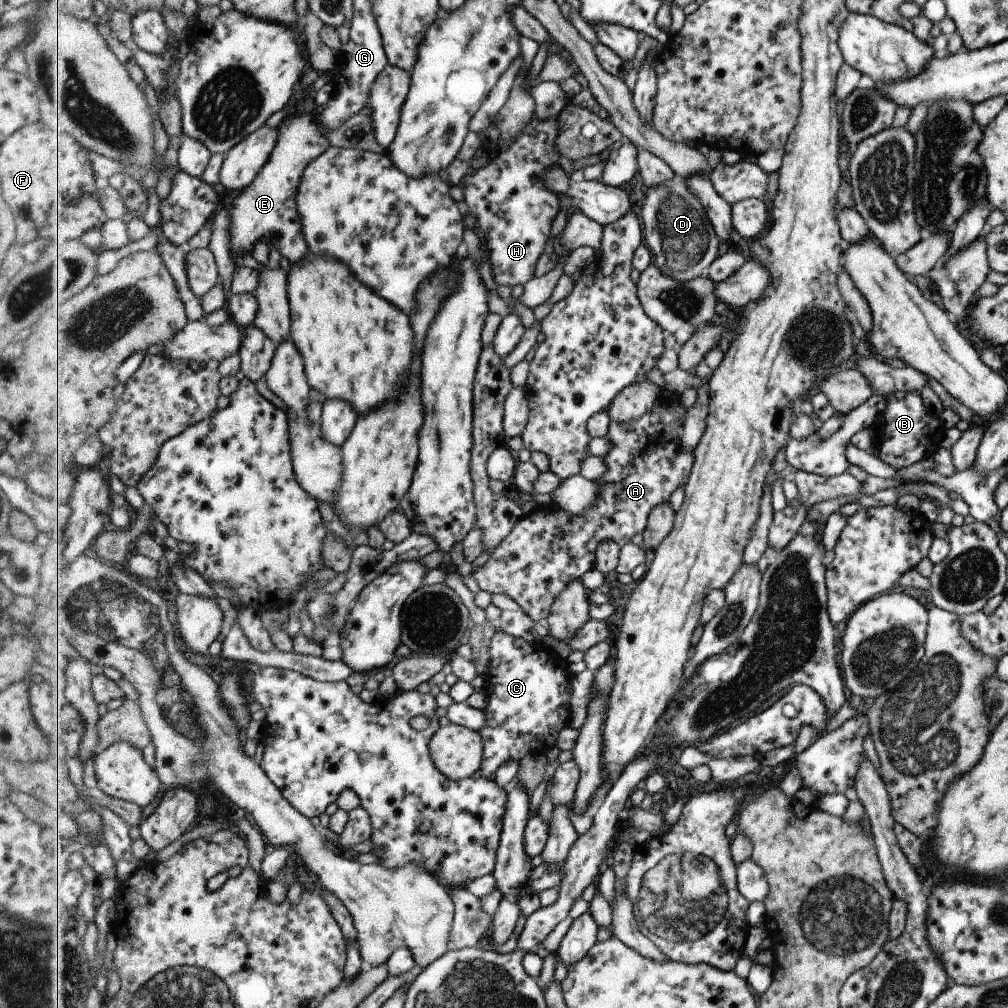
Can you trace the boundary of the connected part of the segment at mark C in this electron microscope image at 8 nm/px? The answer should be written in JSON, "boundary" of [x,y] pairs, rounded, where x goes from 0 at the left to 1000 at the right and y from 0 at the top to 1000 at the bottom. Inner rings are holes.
{"boundary":[[[497,625],[493,626],[487,636],[487,663],[485,669],[482,669],[489,681],[489,688],[485,689],[485,698],[481,704],[483,720],[481,724],[477,724],[481,752],[476,762],[479,771],[486,773],[492,770],[499,756],[516,756],[521,750],[527,749],[527,746],[541,747],[545,742],[553,740],[557,724],[568,719],[565,701],[568,690],[566,669],[563,654],[560,654],[555,648]]]}

